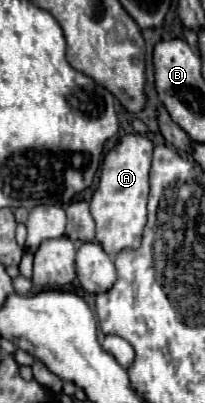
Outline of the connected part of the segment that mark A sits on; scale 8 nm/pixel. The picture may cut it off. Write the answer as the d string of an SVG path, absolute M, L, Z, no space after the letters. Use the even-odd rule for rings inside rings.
M125 135L119 145L115 145L103 159L103 169L101 169L101 179L99 187L93 193L91 199L91 215L97 225L95 241L103 247L105 253L111 257L119 255L123 249L137 249L143 239L143 227L147 223L147 195L149 195L149 167L151 167L151 153L153 153L153 143L145 135Z

